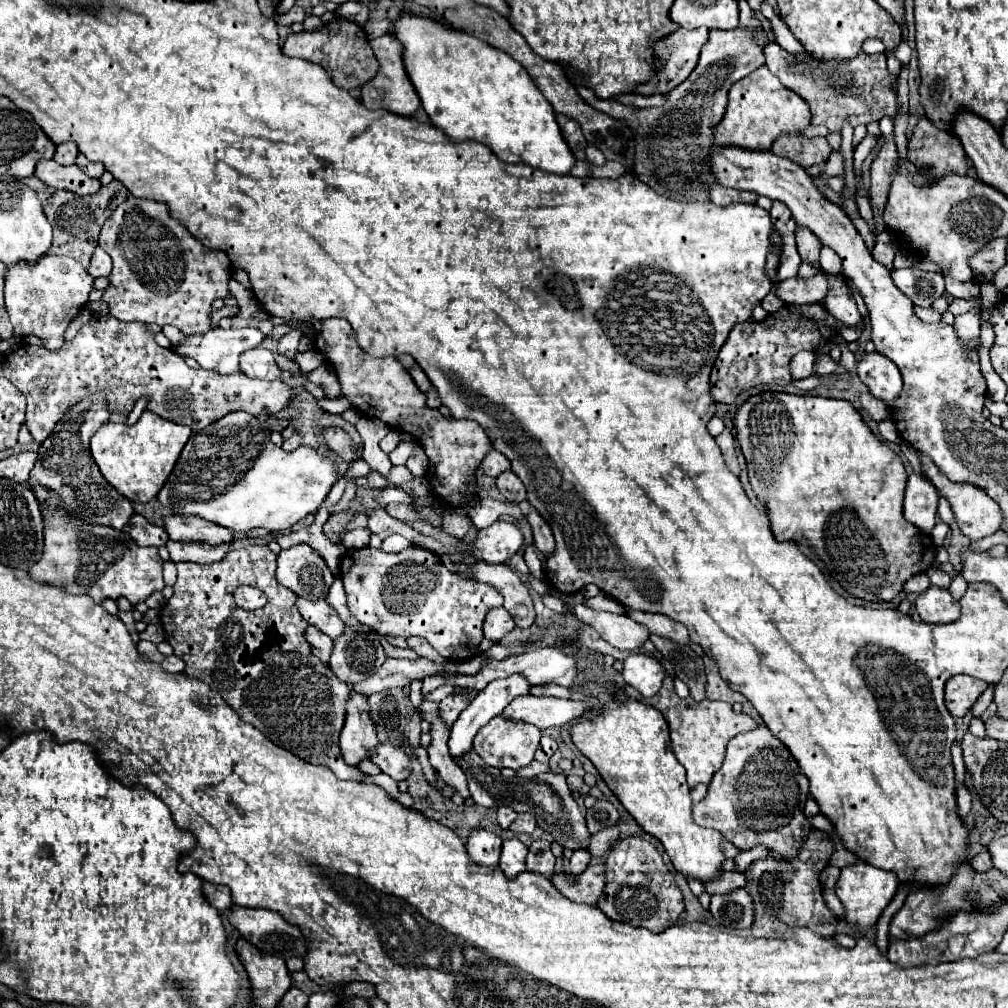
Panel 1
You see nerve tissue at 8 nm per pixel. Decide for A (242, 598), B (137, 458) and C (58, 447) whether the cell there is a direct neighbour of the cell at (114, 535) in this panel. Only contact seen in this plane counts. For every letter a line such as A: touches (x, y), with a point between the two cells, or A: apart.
A: apart
B: apart
C: touches (71, 512)

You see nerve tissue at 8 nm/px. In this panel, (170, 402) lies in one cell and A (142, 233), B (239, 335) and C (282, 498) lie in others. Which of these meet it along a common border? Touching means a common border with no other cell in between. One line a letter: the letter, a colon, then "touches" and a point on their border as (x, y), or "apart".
A: touches (127, 321)
B: touches (219, 372)
C: touches (224, 415)

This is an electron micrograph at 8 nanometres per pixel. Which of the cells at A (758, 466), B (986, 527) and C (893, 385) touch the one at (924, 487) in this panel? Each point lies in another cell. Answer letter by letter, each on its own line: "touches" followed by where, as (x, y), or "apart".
A: touches (902, 512)
B: touches (932, 484)
C: apart

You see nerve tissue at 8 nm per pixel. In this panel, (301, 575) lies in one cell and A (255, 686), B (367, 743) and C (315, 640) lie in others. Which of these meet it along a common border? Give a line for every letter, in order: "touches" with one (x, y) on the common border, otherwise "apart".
A: touches (279, 582)
B: apart
C: apart

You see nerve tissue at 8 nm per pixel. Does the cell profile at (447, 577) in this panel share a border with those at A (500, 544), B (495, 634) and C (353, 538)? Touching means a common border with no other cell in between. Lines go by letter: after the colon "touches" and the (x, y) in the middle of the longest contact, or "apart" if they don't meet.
A: apart
B: touches (485, 616)
C: touches (358, 548)

